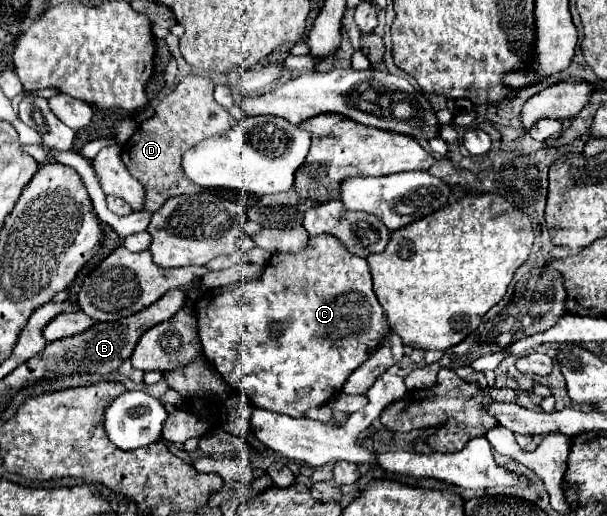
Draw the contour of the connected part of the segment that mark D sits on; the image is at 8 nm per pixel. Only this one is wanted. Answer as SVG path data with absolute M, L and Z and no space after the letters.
M185 76L171 94L167 94L161 104L155 108L155 116L145 120L135 134L129 138L127 144L121 148L121 160L131 172L145 186L145 210L155 212L167 198L179 194L193 194L199 192L201 186L193 186L181 174L181 156L197 142L227 132L235 118L223 106L219 106L213 98L215 82L205 76Z

